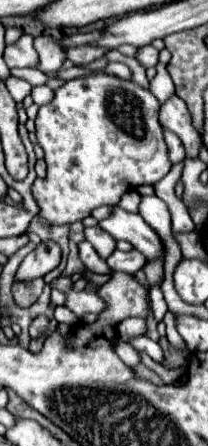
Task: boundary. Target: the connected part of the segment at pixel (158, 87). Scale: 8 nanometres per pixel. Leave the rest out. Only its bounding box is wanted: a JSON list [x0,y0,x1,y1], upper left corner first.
[150,64,174,102]

